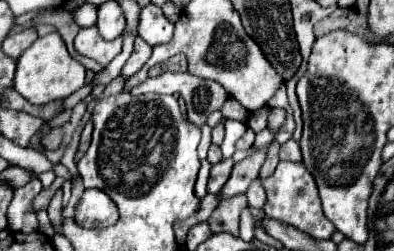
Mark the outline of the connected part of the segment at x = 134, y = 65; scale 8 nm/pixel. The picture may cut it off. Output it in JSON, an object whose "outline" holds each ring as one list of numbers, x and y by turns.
{"outline":[[137,37,135,39,135,49,133,49,131,57,127,59,125,67,121,69,121,75,131,77,135,71,139,71,149,61,149,57,151,57,151,45,145,43,141,37]]}

